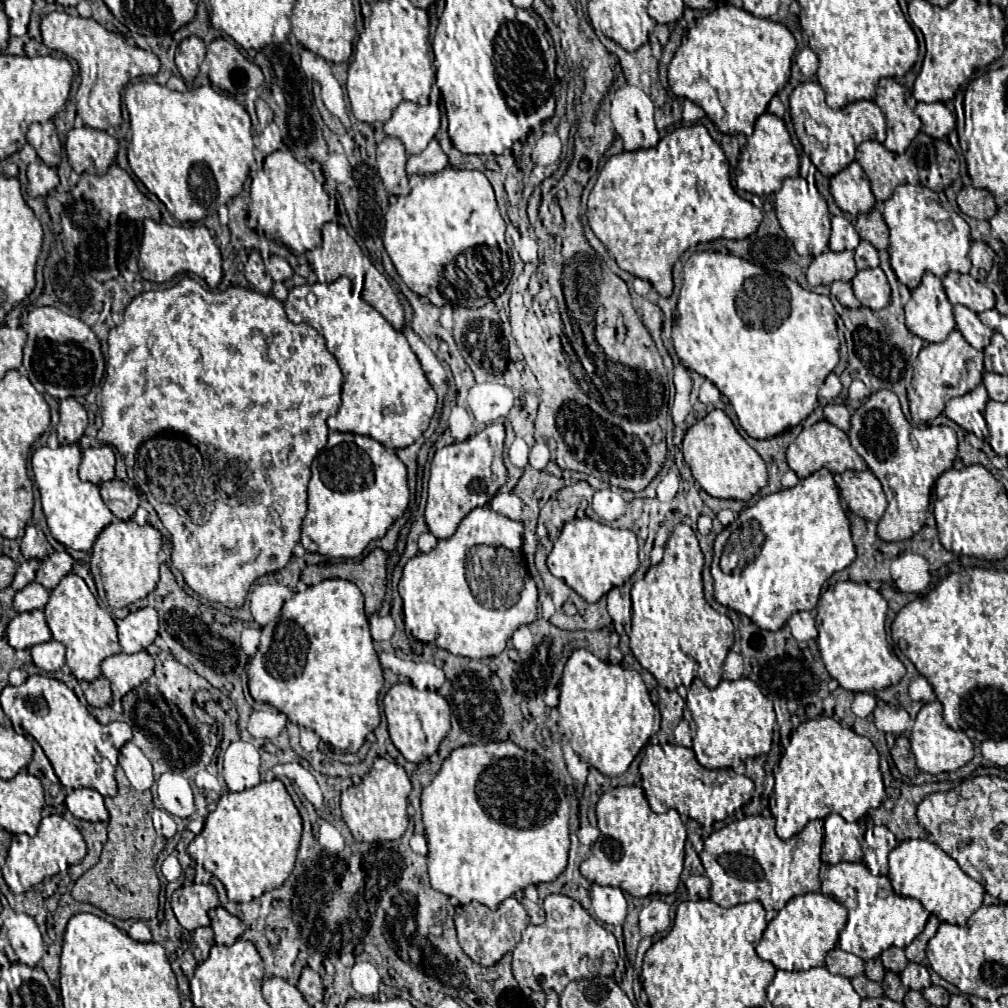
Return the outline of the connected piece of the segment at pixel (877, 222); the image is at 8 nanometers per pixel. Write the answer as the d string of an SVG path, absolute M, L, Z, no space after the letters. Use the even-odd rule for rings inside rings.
M872 210L868 214L860 214L854 228L860 234L860 238L870 242L876 250L888 248L888 226L878 210Z

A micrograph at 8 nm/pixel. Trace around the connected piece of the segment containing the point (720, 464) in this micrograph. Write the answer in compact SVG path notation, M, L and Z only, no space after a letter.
M712 410L692 428L688 428L682 440L682 452L696 482L714 498L732 498L746 502L766 486L768 472L764 460L738 434L736 426L724 414L724 410Z

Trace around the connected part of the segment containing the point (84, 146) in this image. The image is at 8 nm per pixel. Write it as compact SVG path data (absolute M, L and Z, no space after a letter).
M90 126L72 128L64 146L76 174L104 174L116 162L118 140L104 130L94 130Z

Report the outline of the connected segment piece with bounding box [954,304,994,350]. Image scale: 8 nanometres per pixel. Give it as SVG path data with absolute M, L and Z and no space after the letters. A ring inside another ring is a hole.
M956 304L954 306L954 318L956 318L956 328L962 332L962 336L966 338L966 342L970 346L974 346L976 350L984 350L992 338L992 330L988 326L984 326L978 318L976 312L972 312L970 308Z

